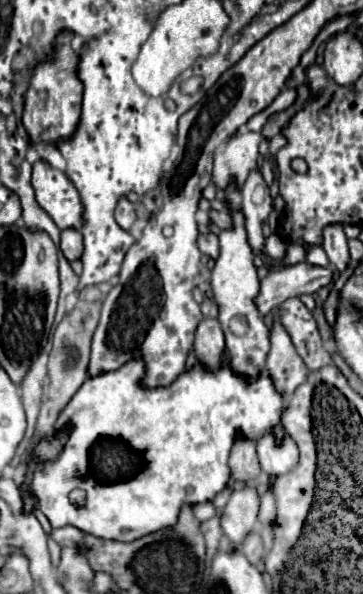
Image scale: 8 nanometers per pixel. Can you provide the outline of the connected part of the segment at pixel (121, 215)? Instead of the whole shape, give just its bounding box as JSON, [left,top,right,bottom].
[116,198,136,232]

